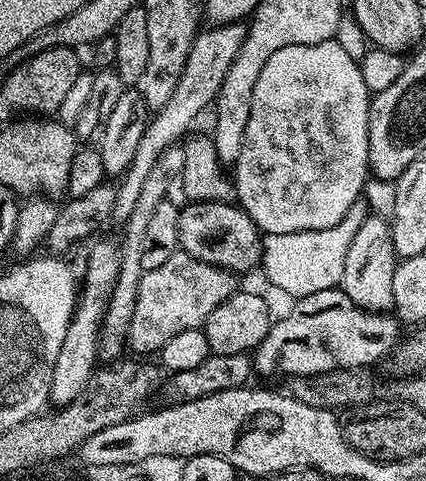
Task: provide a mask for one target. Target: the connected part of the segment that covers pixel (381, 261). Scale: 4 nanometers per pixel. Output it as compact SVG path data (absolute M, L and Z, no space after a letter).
M368 217L349 244L349 253L345 253L345 273L339 287L363 311L390 312L393 308L393 273L396 262L390 222L386 218Z

